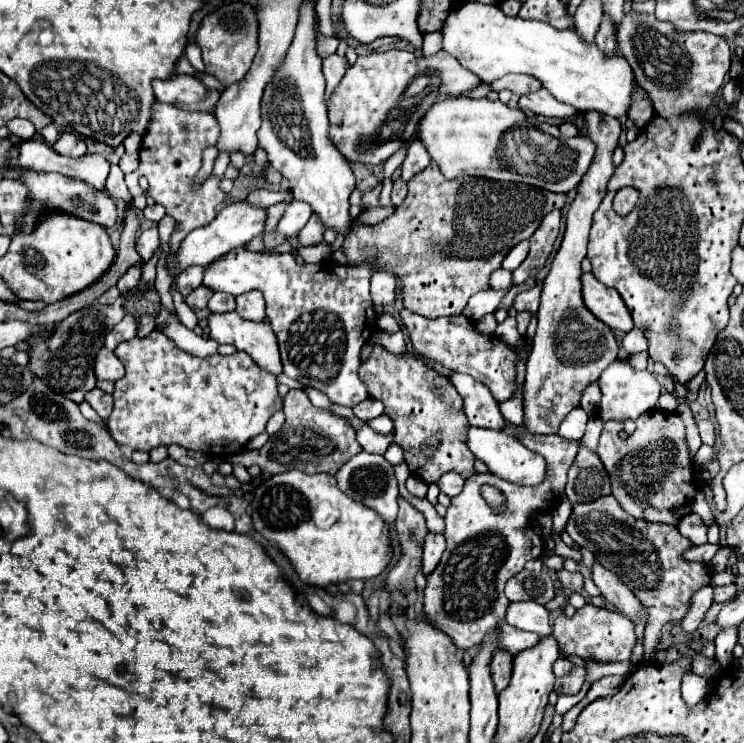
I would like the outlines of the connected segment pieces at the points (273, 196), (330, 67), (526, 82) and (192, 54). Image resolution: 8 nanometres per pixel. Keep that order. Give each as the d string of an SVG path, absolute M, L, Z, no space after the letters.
M257 188L252 191L246 199L251 205L266 209L271 205L279 202L279 200L291 202L293 200L291 193L271 192L264 188Z
M336 54L328 56L322 62L322 72L324 72L324 78L326 78L326 94L324 94L324 100L330 102L330 96L332 96L334 88L338 86L338 82L342 80L342 76L346 72L346 58L340 58Z
M508 74L508 76L500 78L500 80L494 80L494 82L492 82L492 88L494 88L496 92L502 90L502 88L508 88L508 90L512 90L514 94L522 96L522 94L528 94L528 92L536 92L536 90L540 90L542 86L540 86L538 80L534 80L532 76L526 76L526 74Z
M194 42L186 46L185 56L198 72L204 72L205 66L201 57L201 50Z

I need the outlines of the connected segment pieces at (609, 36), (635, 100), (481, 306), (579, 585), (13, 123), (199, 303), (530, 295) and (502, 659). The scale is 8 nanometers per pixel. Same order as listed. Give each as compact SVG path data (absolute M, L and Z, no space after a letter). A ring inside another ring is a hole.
M606 16L602 18L602 24L600 24L600 30L598 30L598 34L596 34L596 46L602 50L602 54L604 56L612 56L612 52L614 52L614 44L616 40L614 40L614 28L608 24L608 20L606 20Z
M638 86L632 92L632 104L628 108L628 118L634 122L636 128L644 128L654 118L652 104L648 102L646 94L642 90L638 90Z
M484 290L484 292L478 292L468 300L462 314L468 320L478 320L478 318L482 318L482 316L486 316L490 312L496 312L496 308L502 304L506 294L508 294L508 290Z
M562 570L562 572L558 572L558 578L562 582L562 588L568 592L582 592L584 590L584 576L580 572L572 574L568 570Z
M14 118L14 120L10 120L10 122L6 124L6 128L10 130L10 134L18 136L20 140L30 140L30 138L36 134L34 126L32 126L28 120L20 120L20 118Z
M198 286L198 288L196 288L196 290L186 298L186 304L188 304L190 308L204 308L204 306L208 304L208 300L210 300L212 294L214 294L212 288Z
M534 286L534 288L530 288L530 290L526 290L526 292L520 292L516 298L514 298L514 302L512 302L512 308L514 310L530 310L530 312L536 312L538 310L538 304L540 304L540 286Z
M494 652L492 662L490 662L490 670L492 670L492 680L494 680L494 688L496 692L502 692L508 686L510 674L512 674L512 656L508 652Z

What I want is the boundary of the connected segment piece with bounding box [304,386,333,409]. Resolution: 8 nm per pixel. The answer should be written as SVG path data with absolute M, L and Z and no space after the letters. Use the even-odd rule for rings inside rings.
M304 386L304 392L308 395L310 401L316 407L328 409L333 404L324 393L317 389Z

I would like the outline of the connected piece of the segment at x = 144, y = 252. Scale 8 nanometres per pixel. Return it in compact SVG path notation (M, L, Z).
M156 226L144 230L144 232L140 234L140 238L136 240L136 250L138 250L138 254L142 256L144 262L150 260L150 256L154 254L154 250L156 250L158 246L160 246L160 238L158 238L158 228L156 228Z

